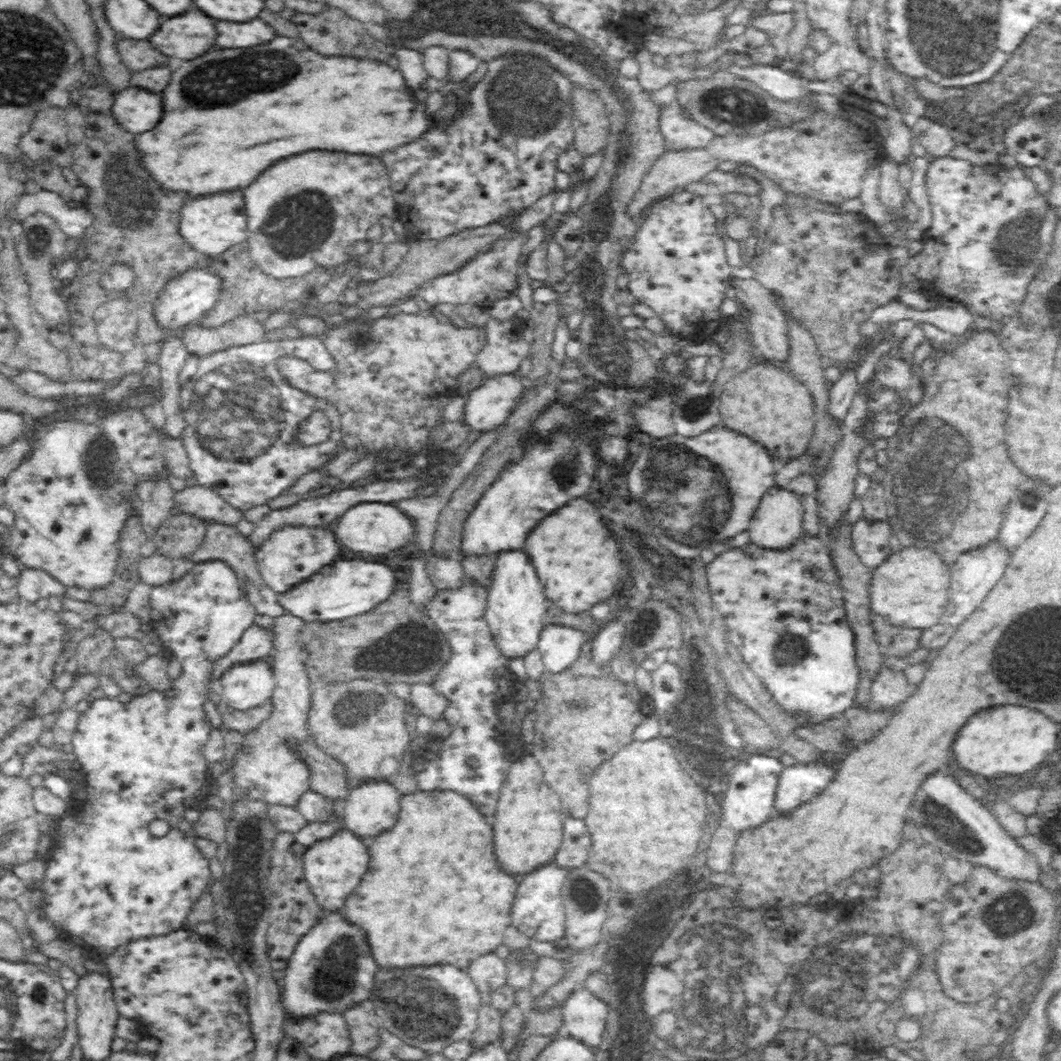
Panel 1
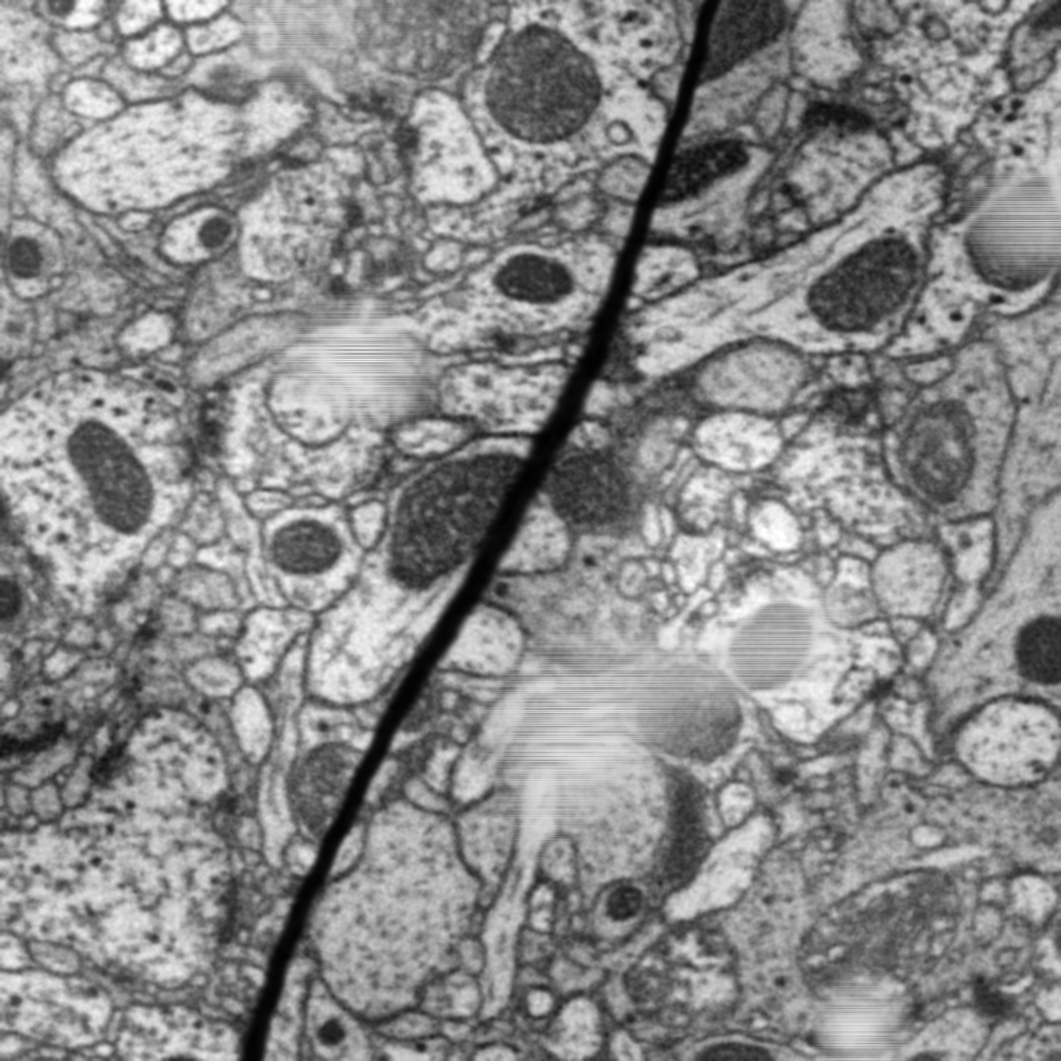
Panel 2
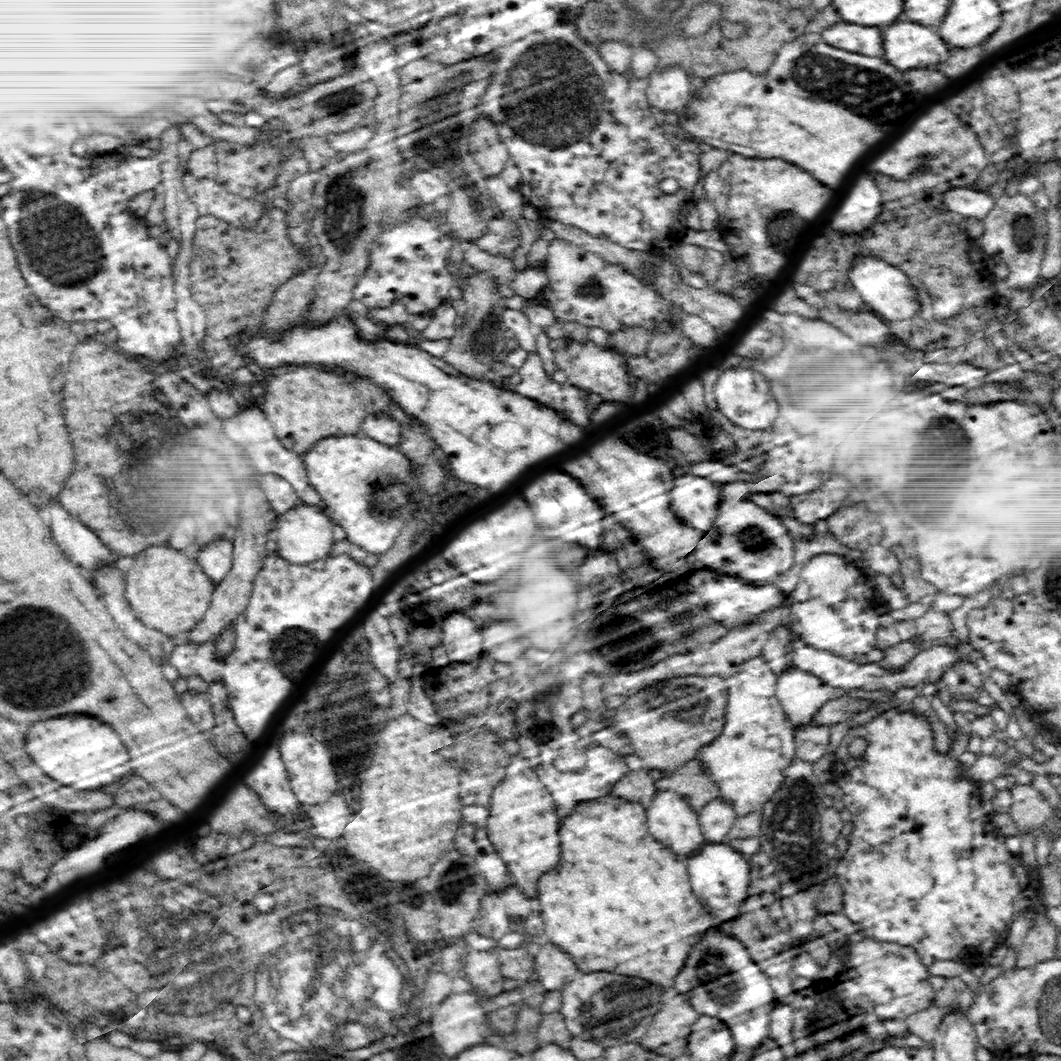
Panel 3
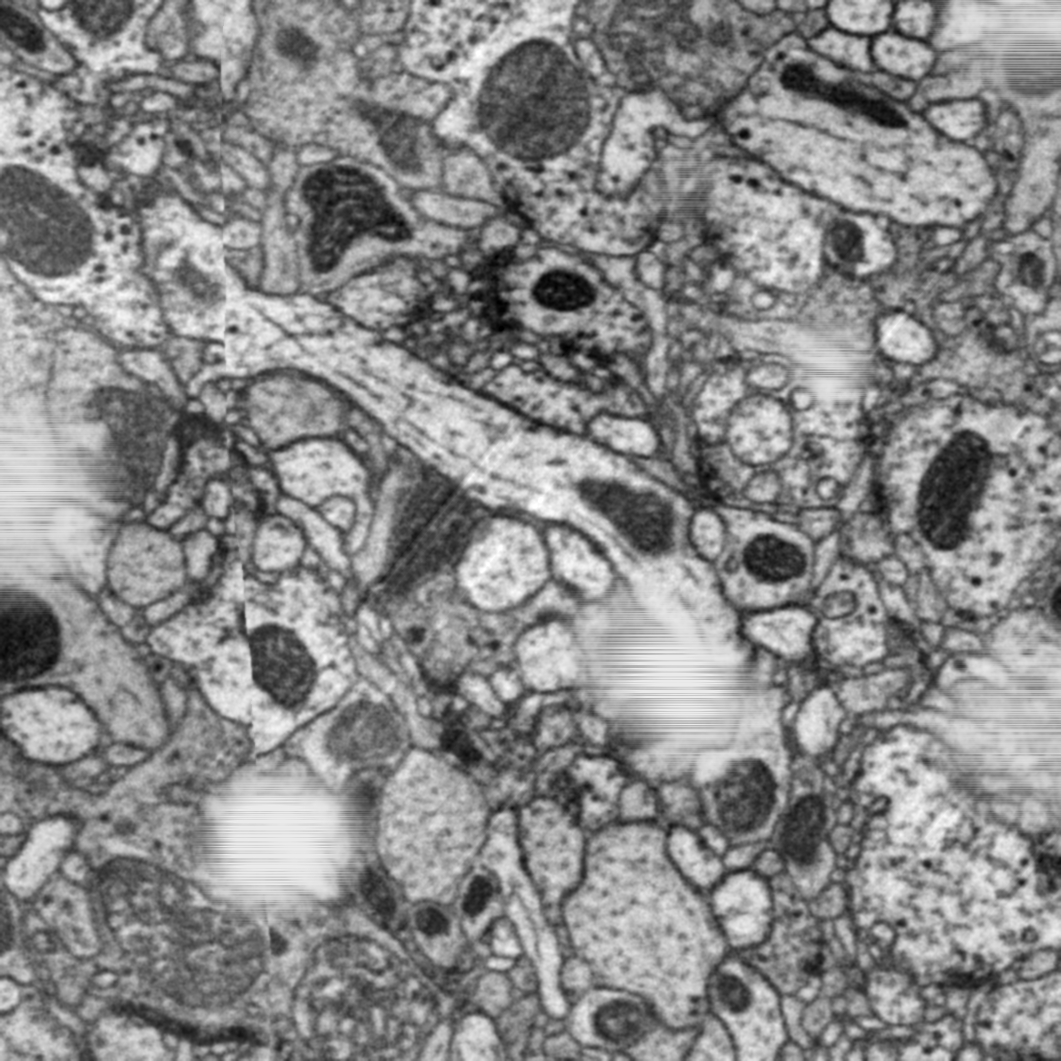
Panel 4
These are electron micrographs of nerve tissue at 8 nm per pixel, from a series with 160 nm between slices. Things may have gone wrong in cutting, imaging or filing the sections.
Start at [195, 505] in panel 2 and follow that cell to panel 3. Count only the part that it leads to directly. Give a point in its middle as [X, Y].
[854, 525]

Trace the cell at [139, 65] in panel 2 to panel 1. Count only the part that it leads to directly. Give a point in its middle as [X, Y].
[186, 36]

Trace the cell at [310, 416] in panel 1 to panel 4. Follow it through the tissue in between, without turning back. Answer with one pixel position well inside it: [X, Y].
[759, 429]

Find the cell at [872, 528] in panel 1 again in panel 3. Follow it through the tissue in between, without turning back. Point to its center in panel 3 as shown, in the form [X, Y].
[216, 560]

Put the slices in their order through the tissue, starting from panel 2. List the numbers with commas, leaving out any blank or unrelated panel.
2, 4, 3, 1

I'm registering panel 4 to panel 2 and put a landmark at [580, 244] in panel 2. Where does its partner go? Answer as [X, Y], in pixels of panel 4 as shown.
[504, 250]

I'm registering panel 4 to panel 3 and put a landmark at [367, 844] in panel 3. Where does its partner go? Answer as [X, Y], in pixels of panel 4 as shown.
[391, 868]

